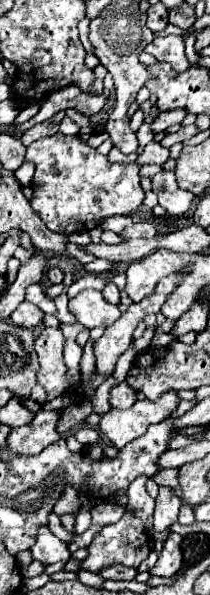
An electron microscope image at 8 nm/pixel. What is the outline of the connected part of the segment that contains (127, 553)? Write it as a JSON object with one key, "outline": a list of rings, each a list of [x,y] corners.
{"outline":[[[125,513],[121,521],[103,527],[87,551],[89,555],[81,563],[81,569],[101,573],[101,569],[117,563],[137,569],[151,549],[149,535],[143,531],[143,521]]]}

